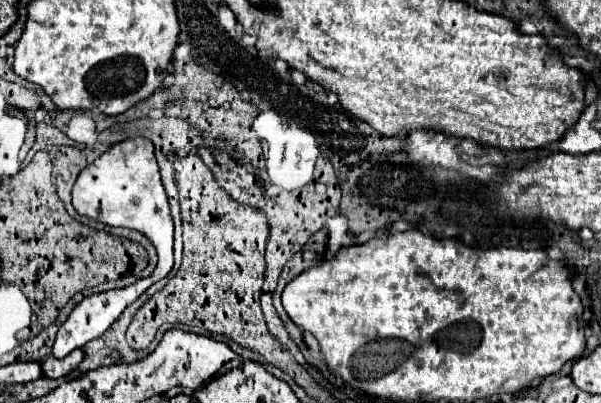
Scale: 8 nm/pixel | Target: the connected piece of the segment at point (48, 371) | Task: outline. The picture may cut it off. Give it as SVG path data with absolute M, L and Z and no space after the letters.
M82 349L72 351L72 353L70 353L68 357L64 357L64 359L56 359L56 357L50 355L48 359L42 361L42 375L48 377L48 379L64 377L64 375L68 375L70 371L74 371L74 369L80 365L82 357L84 357Z

